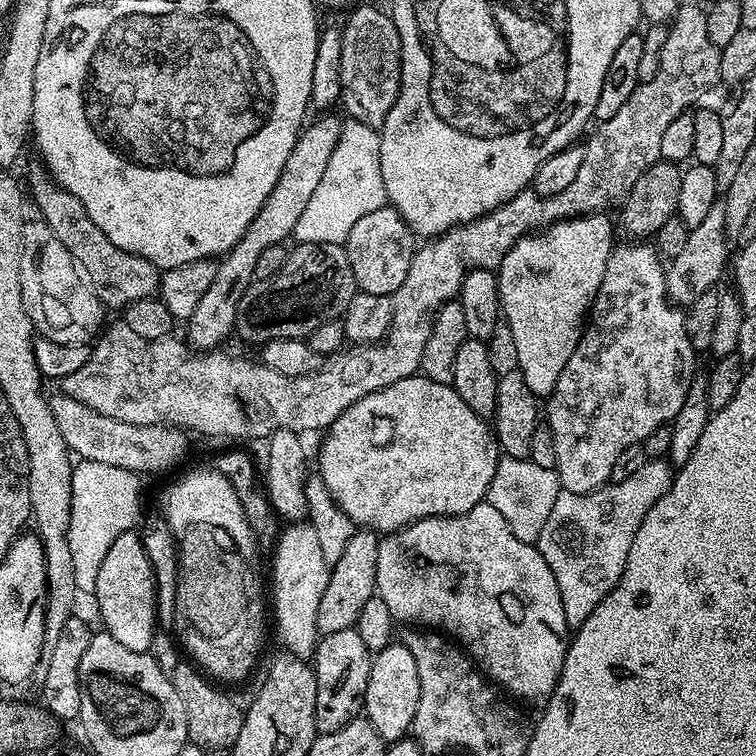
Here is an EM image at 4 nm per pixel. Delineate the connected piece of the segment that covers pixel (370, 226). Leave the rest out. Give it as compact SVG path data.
M385 206L364 215L354 230L350 230L342 247L348 256L350 270L354 270L357 289L366 294L391 296L398 286L402 286L410 271L412 255L416 253L418 244L402 214L398 214L396 208Z

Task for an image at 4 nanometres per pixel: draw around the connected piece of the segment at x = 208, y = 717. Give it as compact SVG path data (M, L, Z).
M164 630L157 631L156 635L152 637L150 655L155 658L160 669L170 678L170 686L178 690L178 698L182 698L186 710L189 741L209 753L216 752L219 748L231 749L232 743L238 738L238 733L242 731L245 709L239 708L222 689L215 688L215 686L220 686L213 683L195 663L187 659L180 660L181 649L173 637L172 640L164 633Z

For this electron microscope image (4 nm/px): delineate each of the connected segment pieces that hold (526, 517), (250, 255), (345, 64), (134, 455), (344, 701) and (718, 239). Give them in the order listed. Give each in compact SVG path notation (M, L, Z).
M501 455L498 470L494 470L494 478L490 478L490 486L486 502L506 518L506 526L514 530L518 538L527 544L535 544L542 534L542 526L550 518L550 510L561 491L560 475L555 468L538 466L538 462L522 458L510 458Z
M320 114L317 120L309 119L305 123L304 127L300 130L300 136L294 142L294 150L290 150L290 158L286 158L286 166L282 166L282 174L278 174L278 182L274 182L274 190L270 190L270 198L266 198L266 202L262 202L262 210L258 210L258 214L254 214L254 222L250 222L250 226L246 226L246 230L242 234L242 238L234 245L229 252L224 253L222 259L216 264L216 273L214 278L210 282L210 287L206 290L206 294L198 301L197 308L194 309L194 314L190 314L190 318L186 321L186 328L188 328L188 336L186 340L193 349L196 350L216 350L221 347L220 344L229 335L230 337L236 330L236 315L238 314L238 302L242 302L242 294L246 294L246 290L251 286L253 280L256 279L255 267L258 263L258 258L262 257L262 252L270 247L278 247L287 245L287 240L293 239L292 231L294 226L298 226L298 218L302 218L302 213L306 210L306 205L310 203L310 197L314 194L315 188L318 186L318 182L322 182L322 174L326 171L326 166L330 162L330 154L334 154L334 146L338 146L338 138L342 134L342 120L341 117L336 116L324 116L328 114Z
M364 4L347 13L348 21L342 24L342 90L340 104L351 119L366 126L379 128L390 114L390 106L400 93L400 35L391 15L380 8Z
M57 391L55 395L48 396L54 422L58 422L58 430L62 430L62 438L69 452L80 460L106 462L106 466L118 466L122 470L145 474L144 472L164 472L167 468L174 467L188 452L190 436L183 428L170 424L127 424L113 416L98 414L93 408L64 392Z
M355 628L337 632L328 630L319 637L314 653L317 733L342 730L342 726L346 726L363 713L372 657L373 653L368 651L366 642L358 638Z
M723 203L710 206L706 219L699 226L689 228L683 249L673 260L667 261L664 274L664 285L668 291L668 299L677 306L687 306L698 298L698 294L706 294L706 290L719 285L720 275L725 275L726 263L730 258L728 252L729 237L724 235L726 214Z

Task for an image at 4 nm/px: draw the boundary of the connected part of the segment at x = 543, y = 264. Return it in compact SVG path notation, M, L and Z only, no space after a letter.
M589 214L586 216L570 216L566 220L557 220L548 225L543 230L537 230L529 235L523 236L517 244L510 249L502 258L499 269L496 272L498 282L498 294L500 295L500 315L510 326L510 338L514 338L514 350L518 350L518 371L522 378L526 378L526 386L538 398L546 398L554 390L554 382L558 382L558 374L562 374L562 369L566 367L566 362L570 362L570 354L580 341L580 334L586 324L586 317L589 315L592 304L596 300L598 286L602 286L602 274L606 274L606 262L610 258L614 247L612 240L612 224L608 221L609 217L604 214Z

